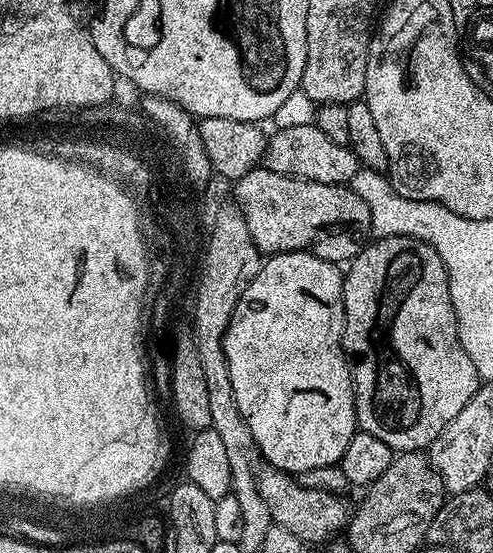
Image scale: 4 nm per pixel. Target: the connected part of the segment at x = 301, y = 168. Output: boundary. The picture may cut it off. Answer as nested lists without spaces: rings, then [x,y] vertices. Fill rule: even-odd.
[[[312,122],[293,123],[282,131],[268,136],[265,144],[264,166],[270,167],[275,173],[283,173],[287,177],[319,181],[323,185],[352,184],[359,164],[355,153],[348,145],[331,141]]]

